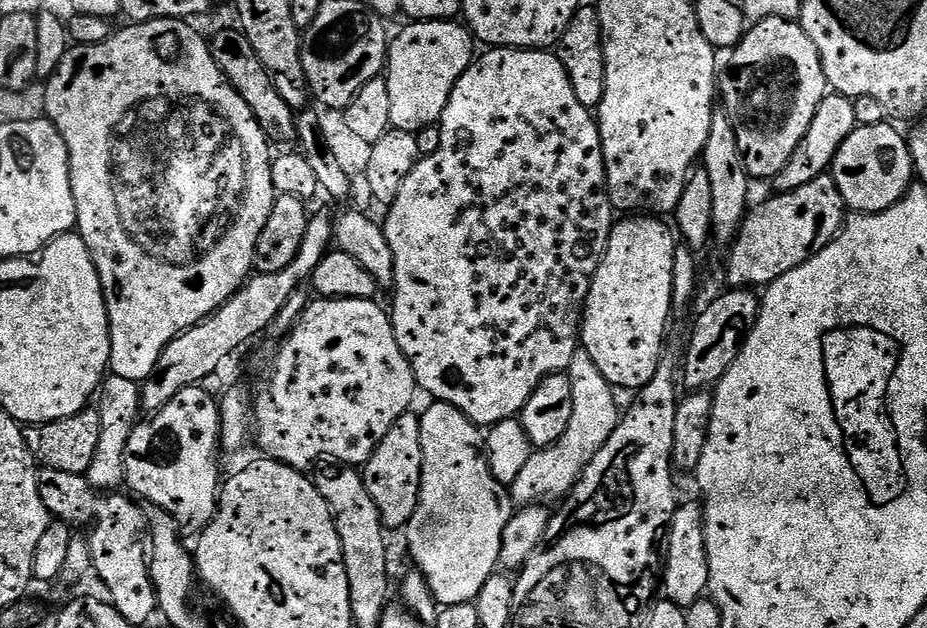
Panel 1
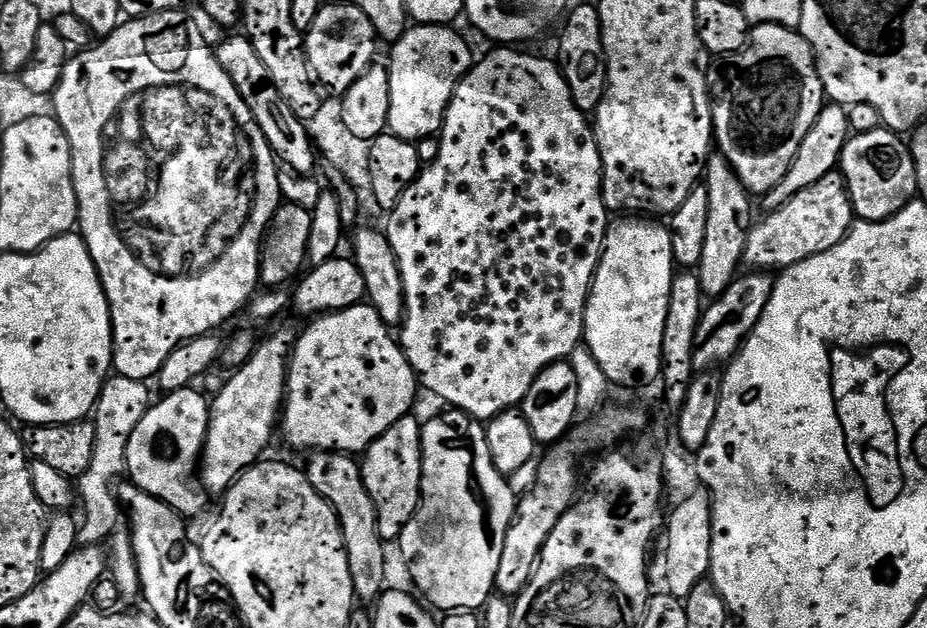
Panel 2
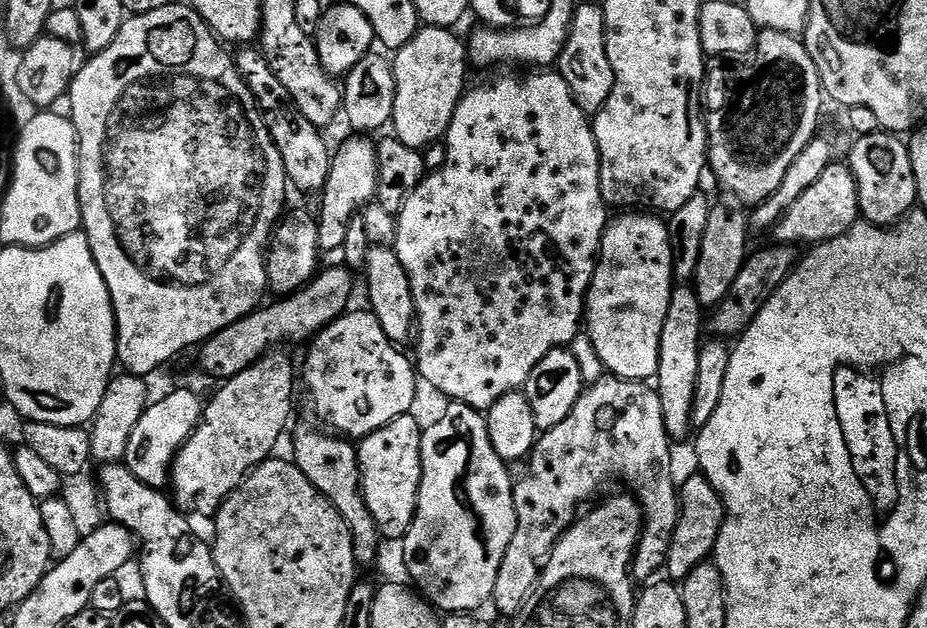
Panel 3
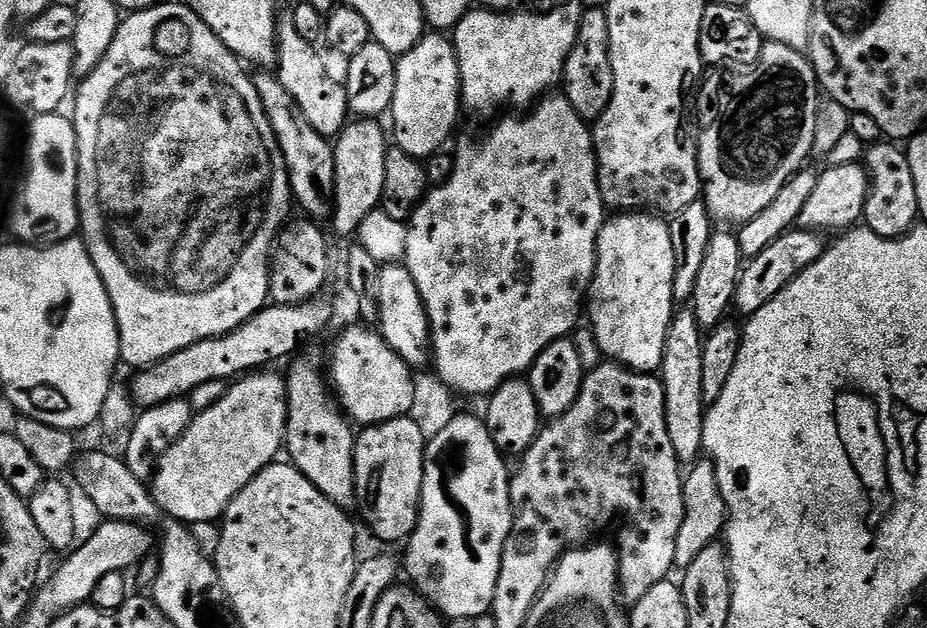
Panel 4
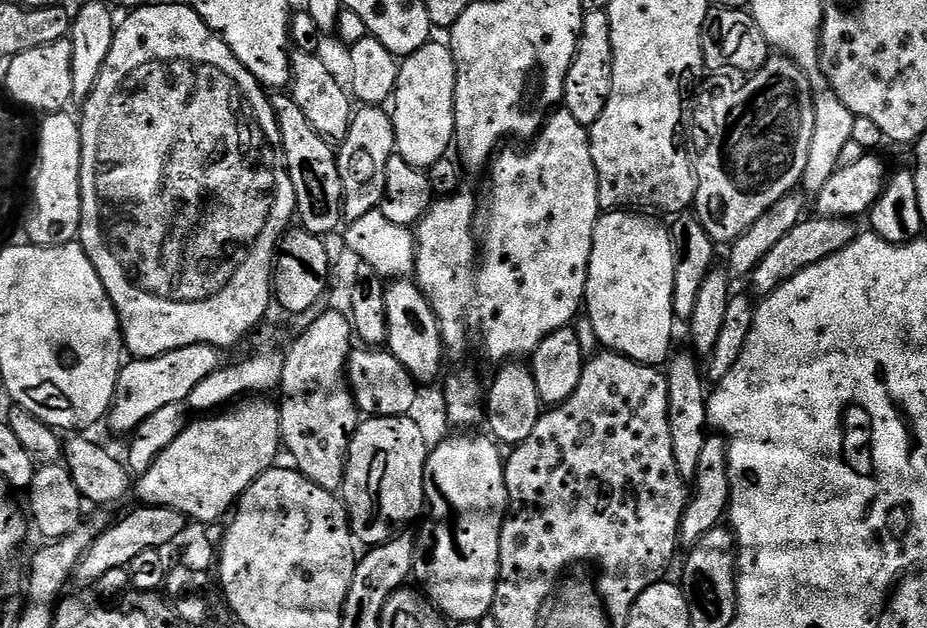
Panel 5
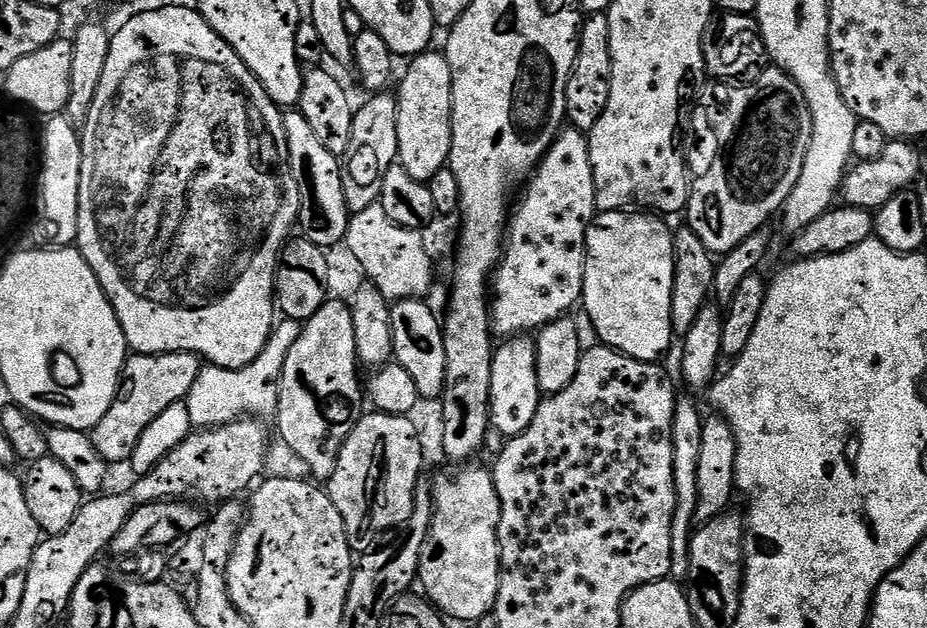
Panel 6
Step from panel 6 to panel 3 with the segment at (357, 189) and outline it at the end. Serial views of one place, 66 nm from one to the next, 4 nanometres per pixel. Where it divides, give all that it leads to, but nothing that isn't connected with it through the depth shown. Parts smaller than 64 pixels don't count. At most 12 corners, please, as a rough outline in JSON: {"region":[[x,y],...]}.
{"region":[[376,144],[335,149],[318,211],[321,253],[339,253],[378,186]]}

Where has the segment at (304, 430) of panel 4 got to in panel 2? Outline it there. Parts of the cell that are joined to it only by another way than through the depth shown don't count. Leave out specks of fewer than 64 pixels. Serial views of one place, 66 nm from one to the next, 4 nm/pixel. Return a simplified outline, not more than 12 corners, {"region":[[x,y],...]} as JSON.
{"region":[[346,452],[307,457],[309,482],[342,526],[357,601],[376,602],[388,564],[378,510]]}

